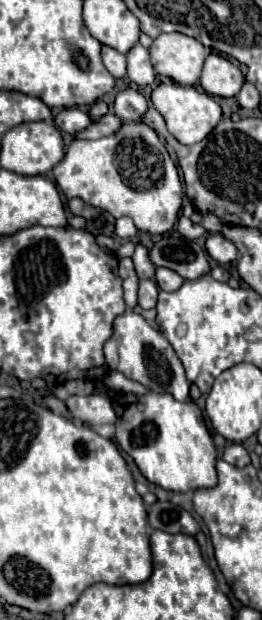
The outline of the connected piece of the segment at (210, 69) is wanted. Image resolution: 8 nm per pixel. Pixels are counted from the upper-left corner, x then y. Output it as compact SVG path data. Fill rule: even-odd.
M211 53L205 59L203 73L201 73L201 87L209 95L217 97L235 97L245 83L243 73L237 65L227 61L219 53Z

